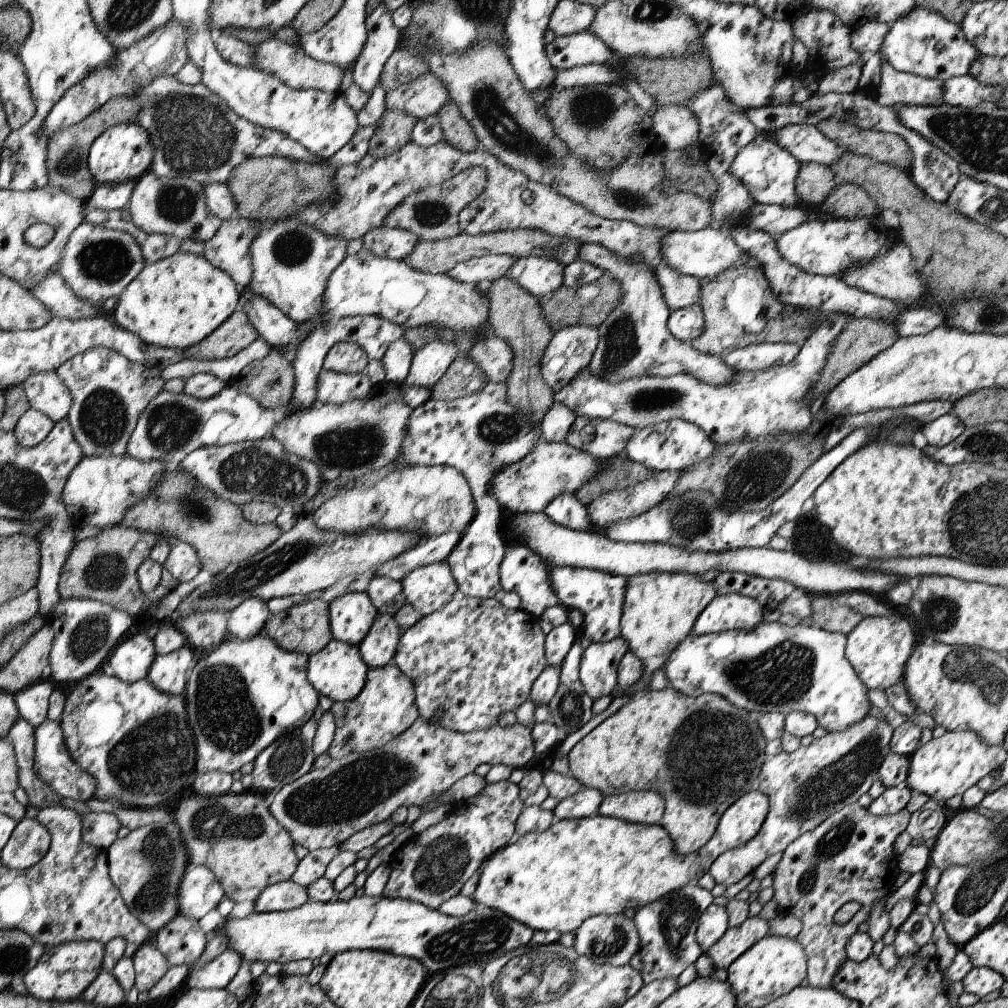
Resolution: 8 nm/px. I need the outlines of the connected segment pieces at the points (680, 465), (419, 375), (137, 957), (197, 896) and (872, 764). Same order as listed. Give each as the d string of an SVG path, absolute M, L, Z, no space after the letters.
M674 419L644 427L643 429L637 428L636 432L632 434L632 438L628 440L628 444L623 450L623 455L655 472L681 471L688 468L688 466L696 464L696 462L708 460L714 454L716 445L696 424Z
M447 338L424 344L413 352L411 367L405 380L406 386L431 388L444 376L446 369L461 354L454 342Z
M151 941L139 946L133 954L135 968L134 987L138 992L149 991L169 971L171 965Z
M204 865L188 866L180 884L179 912L186 918L200 920L210 910L216 910L225 894L211 869Z
M871 715L866 716L860 724L854 724L854 726L850 726L848 730L844 730L844 732L839 733L828 733L822 738L813 739L808 746L800 745L798 750L794 752L786 752L782 751L774 758L770 758L770 760L765 760L764 764L762 765L760 776L758 776L758 784L760 786L757 788L760 792L763 792L769 798L769 811L766 815L766 820L762 823L760 830L758 830L758 834L750 840L750 842L746 842L746 844L742 844L742 846L738 846L738 848L733 848L732 850L727 850L722 854L722 856L718 856L716 860L714 860L714 864L710 866L709 873L711 874L712 878L715 880L715 884L724 884L724 886L730 886L732 884L736 884L742 880L748 874L754 873L754 870L768 858L768 856L772 856L772 854L776 854L776 852L784 852L786 847L789 844L792 844L794 840L796 840L799 836L802 836L805 832L814 830L817 826L820 826L826 818L830 818L832 814L836 814L836 812L840 812L842 808L848 806L849 804L854 804L857 802L858 798L862 796L862 794L866 794L868 790L870 790L870 786L872 783L877 780L876 774L878 774L878 770L882 761L885 759L884 754L881 754L882 750L886 748L890 744L890 740L893 735L892 725L888 724L887 720L884 718L877 718Z

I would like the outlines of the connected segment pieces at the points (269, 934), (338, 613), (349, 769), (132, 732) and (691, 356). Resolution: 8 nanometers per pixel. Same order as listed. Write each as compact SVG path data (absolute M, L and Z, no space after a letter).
M358 896L352 900L330 902L308 901L300 908L287 911L256 912L246 917L229 918L223 925L218 925L213 932L224 934L228 938L228 946L240 954L246 962L280 962L280 964L302 959L318 960L322 955L332 952L340 954L349 950L384 950L395 955L408 956L425 966L429 974L444 972L452 967L462 965L485 966L499 956L527 946L534 936L534 931L497 910L482 904L466 914L466 916L453 917L440 912L438 909L430 910L424 904L403 898L388 898L382 896Z
M367 592L343 594L329 602L334 639L360 646L374 626L378 611Z
M419 716L408 730L393 738L388 744L384 744L382 748L363 753L350 753L340 760L332 759L326 768L313 768L302 778L283 786L269 796L269 808L272 816L291 833L292 840L304 846L306 850L318 851L322 848L338 847L355 833L388 820L397 808L414 806L420 809L438 801L453 784L472 774L480 764L505 764L514 769L526 769L535 754L532 729L532 725L523 726L516 722L512 724L512 728L496 724L486 730L460 734L436 726L434 722L428 722Z
M98 670L74 684L72 692L65 698L59 721L72 760L84 772L94 776L98 784L95 798L104 802L111 800L126 808L151 809L162 804L164 800L170 800L186 784L190 784L190 780L194 780L196 742L188 728L186 708L182 696L170 696L166 692L156 690L155 685L150 684L147 678L128 684L117 676L108 676Z
M596 243L582 244L579 247L578 258L602 268L604 273L609 273L622 286L620 304L597 328L599 344L588 365L594 376L612 384L638 376L669 377L675 374L691 374L708 386L724 386L732 380L736 370L724 363L723 357L698 352L691 343L672 336L667 326L671 310L664 302L660 284L650 266L646 266L644 262L632 262L632 258L616 256Z

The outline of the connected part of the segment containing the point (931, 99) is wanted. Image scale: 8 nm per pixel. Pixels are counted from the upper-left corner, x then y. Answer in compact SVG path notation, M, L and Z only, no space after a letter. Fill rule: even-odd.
M880 54L880 58L882 59L881 66L881 81L878 84L879 87L879 95L877 102L882 106L892 107L895 105L904 105L904 104L914 104L914 106L933 106L937 102L942 102L942 81L941 80L932 80L931 78L917 78L911 77L909 74L904 73L903 71L897 71L890 63L886 62L884 58L882 58L882 54Z

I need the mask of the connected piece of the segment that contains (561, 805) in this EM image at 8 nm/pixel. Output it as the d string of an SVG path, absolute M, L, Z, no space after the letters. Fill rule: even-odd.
M584 786L574 796L558 802L552 810L552 822L592 817L598 813L602 800L603 794L599 790Z

